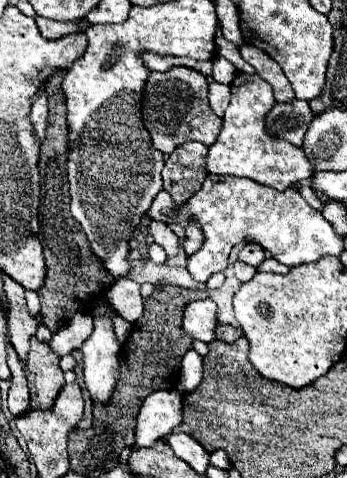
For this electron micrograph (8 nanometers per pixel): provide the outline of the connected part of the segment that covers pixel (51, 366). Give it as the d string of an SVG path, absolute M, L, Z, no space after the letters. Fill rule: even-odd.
M31 337L31 351L25 363L31 391L31 407L51 407L53 399L65 385L59 359L61 357L53 353L47 343L41 343L37 337Z

